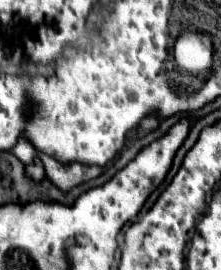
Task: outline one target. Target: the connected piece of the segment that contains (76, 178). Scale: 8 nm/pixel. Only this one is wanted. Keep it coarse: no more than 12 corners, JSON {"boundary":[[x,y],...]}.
{"boundary":[[46,160],[46,176],[60,188],[100,176],[106,168],[84,166],[78,162],[60,164]]}

